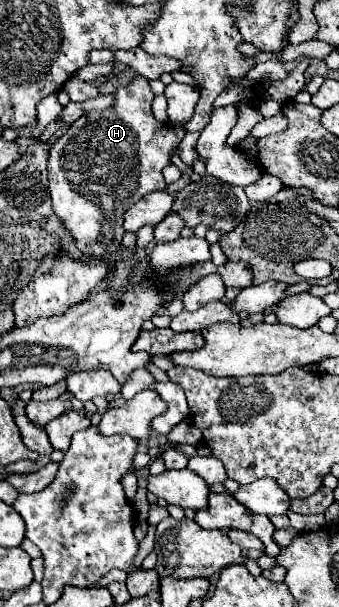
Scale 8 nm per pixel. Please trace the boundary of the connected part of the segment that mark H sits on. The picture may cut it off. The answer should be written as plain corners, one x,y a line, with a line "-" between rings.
136,77
128,87
116,91
116,107
80,117
50,149
52,209
86,257
106,259
116,253
124,237
124,211
146,193
166,189
162,169
170,165
172,151
180,145
184,133
166,129
164,123
154,119
152,99
148,81

